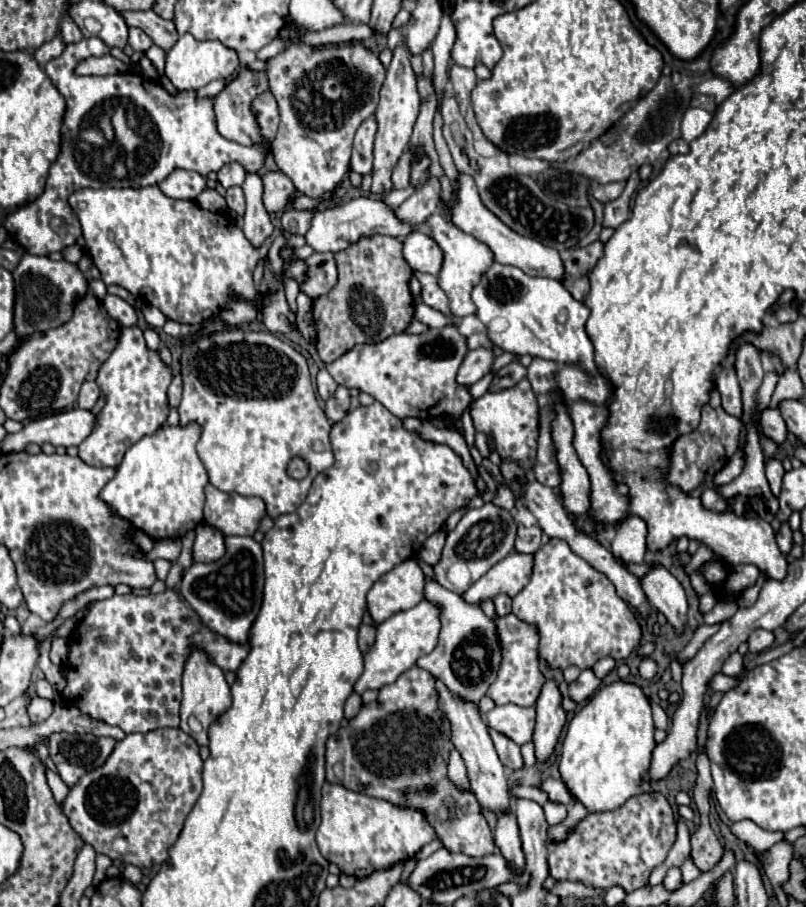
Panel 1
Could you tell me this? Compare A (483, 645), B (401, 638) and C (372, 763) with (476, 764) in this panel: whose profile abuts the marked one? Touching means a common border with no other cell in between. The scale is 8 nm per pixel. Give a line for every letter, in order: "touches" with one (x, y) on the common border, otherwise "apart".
A: touches (454, 694)
B: apart
C: touches (444, 714)

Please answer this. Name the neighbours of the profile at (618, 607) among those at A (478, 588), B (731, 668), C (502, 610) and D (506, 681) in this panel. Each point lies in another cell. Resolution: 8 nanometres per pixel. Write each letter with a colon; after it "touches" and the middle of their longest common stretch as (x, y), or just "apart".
A: touches (528, 577)
B: apart
C: touches (511, 605)
D: touches (535, 628)

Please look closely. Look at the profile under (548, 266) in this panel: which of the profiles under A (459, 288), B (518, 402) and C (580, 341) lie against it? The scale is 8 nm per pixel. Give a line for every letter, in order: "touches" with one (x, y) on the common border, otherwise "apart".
A: touches (473, 238)
B: apart
C: touches (525, 271)

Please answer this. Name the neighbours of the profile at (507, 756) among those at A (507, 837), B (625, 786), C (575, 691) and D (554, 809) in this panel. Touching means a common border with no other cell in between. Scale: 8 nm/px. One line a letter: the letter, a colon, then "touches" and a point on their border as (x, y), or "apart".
A: apart
B: apart
C: apart
D: apart

